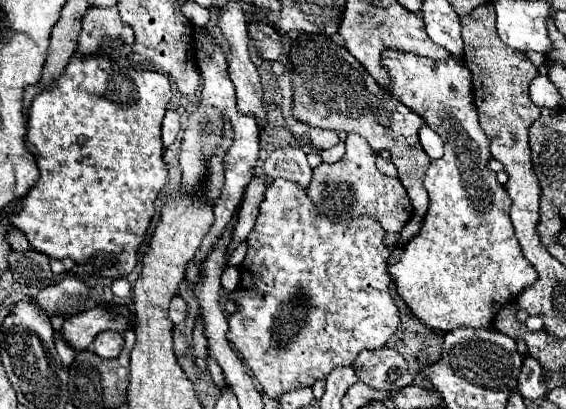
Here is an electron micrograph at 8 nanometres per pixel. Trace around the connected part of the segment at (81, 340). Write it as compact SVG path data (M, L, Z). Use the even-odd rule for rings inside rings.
M98 305L94 309L88 309L88 311L82 311L82 313L70 317L62 325L60 333L72 347L86 349L96 339L98 333L108 331L108 329L124 333L126 329L130 329L130 319L126 315L114 313L114 311Z

